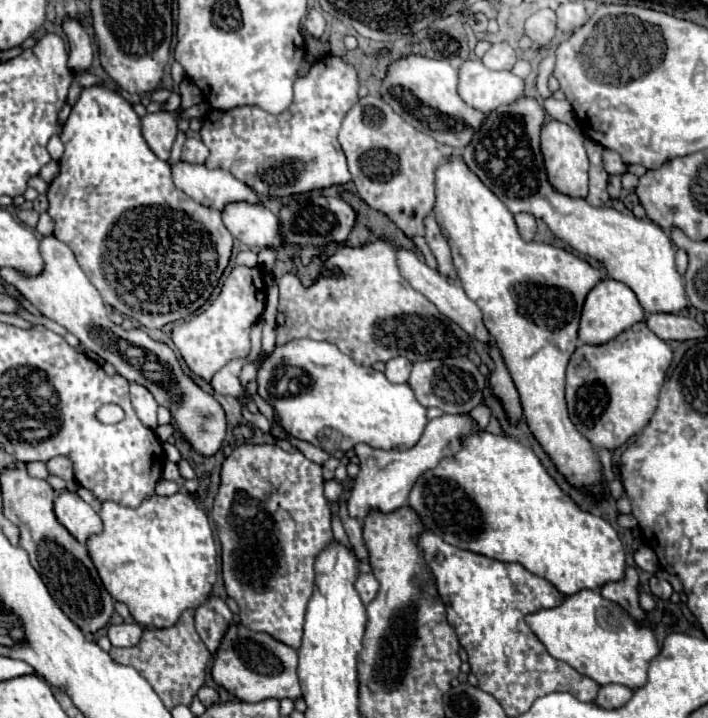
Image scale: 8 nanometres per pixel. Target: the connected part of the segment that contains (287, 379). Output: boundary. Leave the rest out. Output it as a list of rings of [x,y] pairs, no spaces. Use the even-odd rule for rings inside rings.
[[[293,339],[285,345],[275,345],[273,353],[261,353],[259,357],[265,359],[257,371],[257,393],[273,407],[275,421],[289,435],[321,447],[329,455],[333,455],[335,451],[349,451],[359,443],[367,443],[375,449],[409,449],[419,441],[427,425],[427,409],[415,399],[407,383],[389,383],[383,373],[371,367],[355,365],[331,343]]]

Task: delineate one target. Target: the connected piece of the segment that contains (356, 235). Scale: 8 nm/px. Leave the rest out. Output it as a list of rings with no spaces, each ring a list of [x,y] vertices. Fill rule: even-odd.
[[[341,191],[339,195],[341,195],[341,197],[353,207],[353,211],[357,213],[357,221],[355,221],[355,227],[353,227],[349,239],[347,239],[347,245],[359,247],[359,245],[365,245],[365,243],[369,243],[369,241],[375,241],[375,239],[379,239],[379,237],[387,237],[387,239],[391,239],[397,247],[415,249],[413,241],[409,241],[409,239],[405,237],[405,233],[401,233],[401,229],[397,229],[397,225],[393,225],[393,221],[387,223],[387,217],[381,215],[381,221],[385,221],[385,223],[377,225],[377,215],[369,209],[369,205],[365,205],[365,203],[361,201],[361,197],[357,197],[357,195],[349,193],[349,191]]]

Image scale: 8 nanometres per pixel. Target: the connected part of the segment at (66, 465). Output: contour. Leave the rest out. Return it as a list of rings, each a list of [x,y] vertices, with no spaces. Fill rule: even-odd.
[[[53,457],[47,461],[47,469],[51,475],[57,475],[65,481],[73,479],[73,463],[69,461],[69,457]]]

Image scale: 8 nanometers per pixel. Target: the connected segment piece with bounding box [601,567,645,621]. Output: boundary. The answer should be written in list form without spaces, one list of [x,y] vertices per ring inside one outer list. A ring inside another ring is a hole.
[[[635,567],[625,569],[625,577],[621,581],[605,583],[601,587],[601,595],[609,601],[619,603],[623,609],[627,609],[637,621],[645,619],[645,611],[639,607],[639,577]]]

